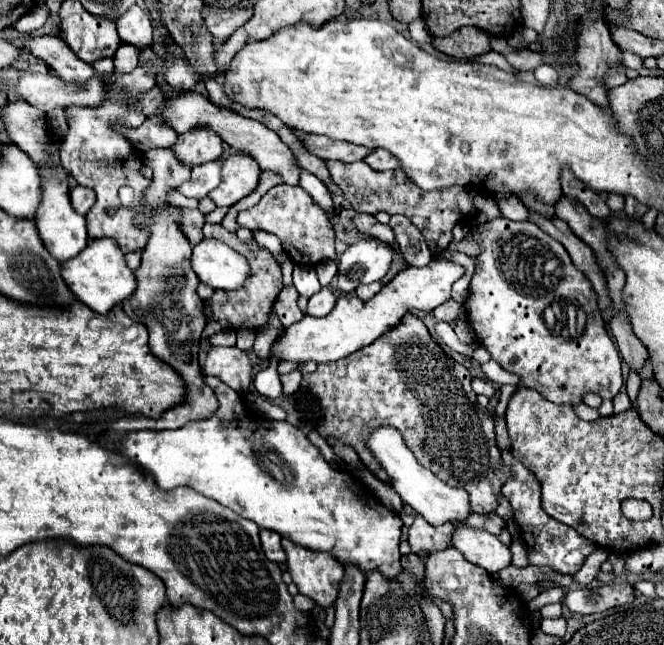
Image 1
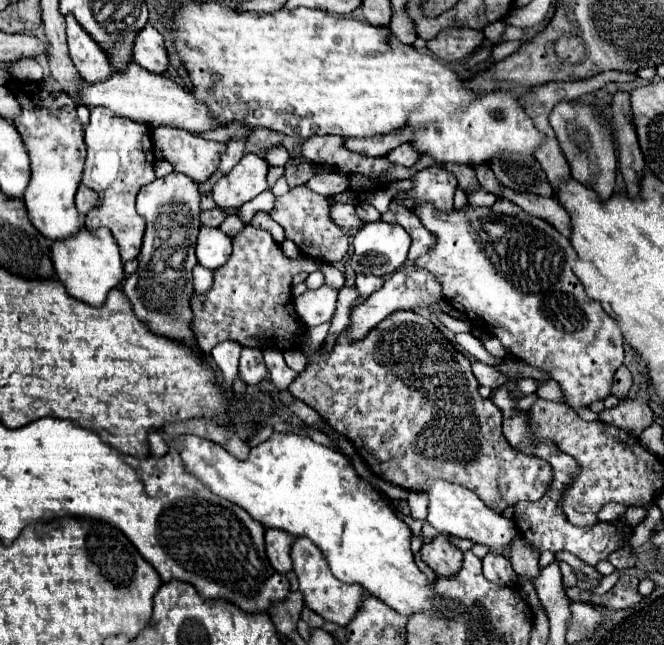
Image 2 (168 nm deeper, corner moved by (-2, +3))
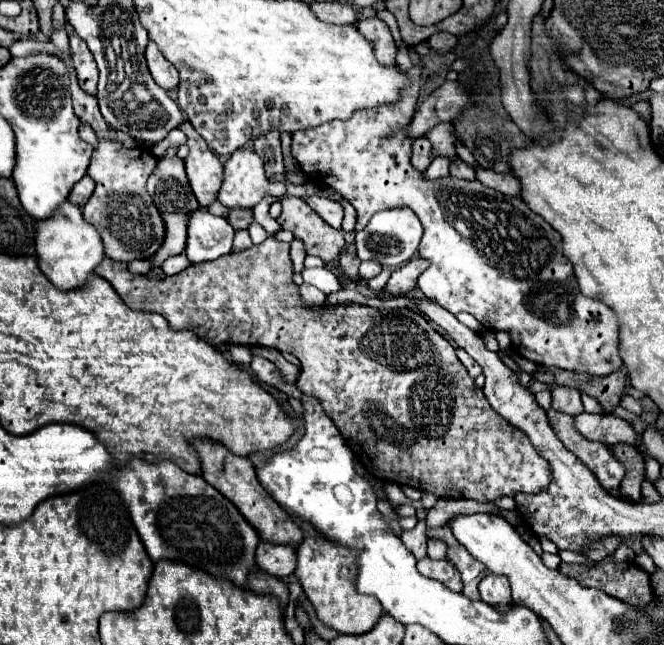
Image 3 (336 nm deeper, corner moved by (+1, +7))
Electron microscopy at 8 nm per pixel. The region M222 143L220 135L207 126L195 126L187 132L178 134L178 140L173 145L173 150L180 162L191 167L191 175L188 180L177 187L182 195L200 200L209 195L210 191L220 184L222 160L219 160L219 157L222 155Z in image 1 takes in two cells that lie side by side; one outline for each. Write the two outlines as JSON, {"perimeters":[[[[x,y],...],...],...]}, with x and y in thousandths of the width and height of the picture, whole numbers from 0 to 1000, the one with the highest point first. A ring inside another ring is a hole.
{"perimeters":[[[[294,195],[292,198],[286,198],[282,205],[268,208],[268,217],[265,219],[265,223],[261,225],[261,233],[264,240],[268,242],[268,248],[271,248],[271,251],[292,260],[294,256],[303,256],[315,250],[330,248],[336,233],[334,222],[331,209],[324,206],[318,197]]],[[[334,248],[315,250],[288,260],[288,271],[267,295],[283,307],[306,309],[331,285]]]]}

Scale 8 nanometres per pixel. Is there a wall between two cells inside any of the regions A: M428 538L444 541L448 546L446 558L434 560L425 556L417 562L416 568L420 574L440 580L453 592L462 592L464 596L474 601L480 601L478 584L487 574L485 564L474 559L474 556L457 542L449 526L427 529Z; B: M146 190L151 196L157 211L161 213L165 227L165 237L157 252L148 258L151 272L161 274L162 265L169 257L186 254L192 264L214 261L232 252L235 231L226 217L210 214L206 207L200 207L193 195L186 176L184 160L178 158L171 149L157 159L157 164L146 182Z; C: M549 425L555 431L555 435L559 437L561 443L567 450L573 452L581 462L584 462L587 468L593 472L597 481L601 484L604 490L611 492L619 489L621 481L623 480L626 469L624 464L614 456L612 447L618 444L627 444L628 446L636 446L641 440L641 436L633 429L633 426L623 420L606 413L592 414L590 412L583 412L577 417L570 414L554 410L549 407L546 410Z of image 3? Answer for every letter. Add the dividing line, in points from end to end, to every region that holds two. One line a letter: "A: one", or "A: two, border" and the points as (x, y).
A: two, border (446, 556), (461, 577), (462, 591)
B: two, border (199, 208), (195, 209), (188, 216), (184, 253)
C: two, border (575, 417), (574, 427), (580, 433), (588, 439), (602, 441), (611, 447)

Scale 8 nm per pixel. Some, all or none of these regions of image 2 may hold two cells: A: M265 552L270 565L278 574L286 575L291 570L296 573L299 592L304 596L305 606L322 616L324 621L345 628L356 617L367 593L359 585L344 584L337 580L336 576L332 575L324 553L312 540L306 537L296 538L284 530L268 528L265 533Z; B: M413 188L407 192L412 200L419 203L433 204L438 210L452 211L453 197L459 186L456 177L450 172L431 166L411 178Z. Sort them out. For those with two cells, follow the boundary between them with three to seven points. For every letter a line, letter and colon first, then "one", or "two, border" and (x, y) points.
A: two, border (297, 538), (290, 550), (293, 569)
B: one

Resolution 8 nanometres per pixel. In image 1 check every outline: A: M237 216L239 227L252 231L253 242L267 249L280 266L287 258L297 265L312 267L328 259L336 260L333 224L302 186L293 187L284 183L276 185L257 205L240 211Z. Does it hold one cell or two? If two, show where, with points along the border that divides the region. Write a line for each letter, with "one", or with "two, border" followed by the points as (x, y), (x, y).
A: two, border (252, 231), (260, 229), (273, 234), (287, 257)

